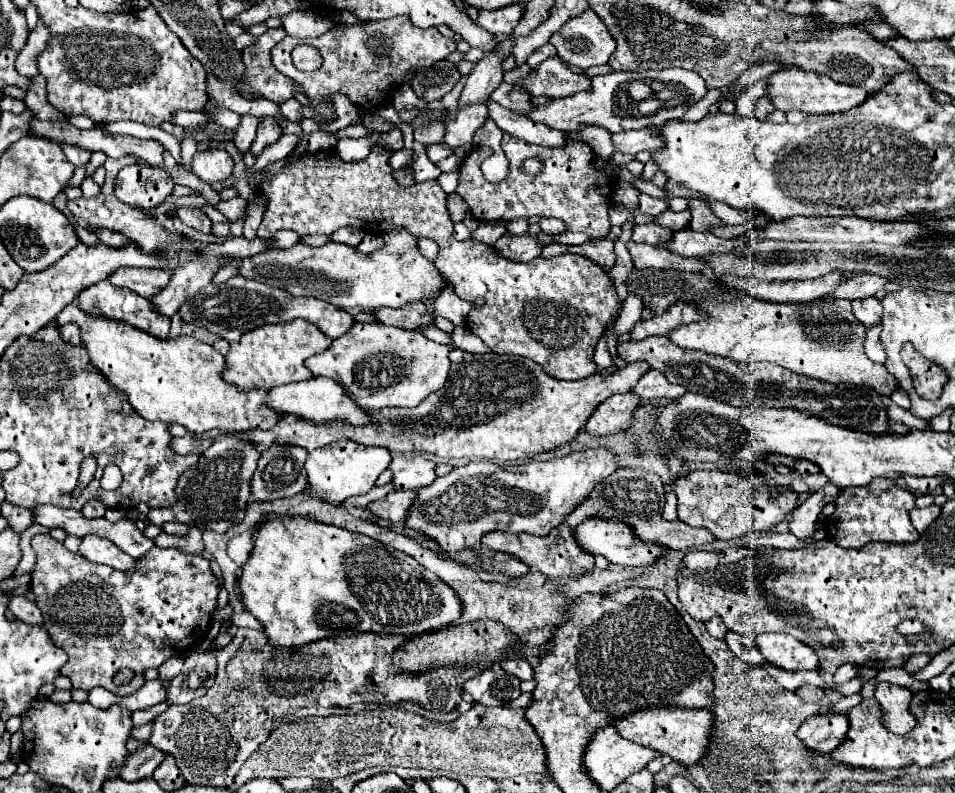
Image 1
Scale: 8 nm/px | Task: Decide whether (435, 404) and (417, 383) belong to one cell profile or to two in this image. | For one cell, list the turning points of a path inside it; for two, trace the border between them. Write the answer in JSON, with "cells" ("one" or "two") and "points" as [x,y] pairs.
{"cells":"two","points":[[365,410],[367,408],[418,406],[427,396],[431,395],[431,392],[436,392],[447,383],[452,364]]}

